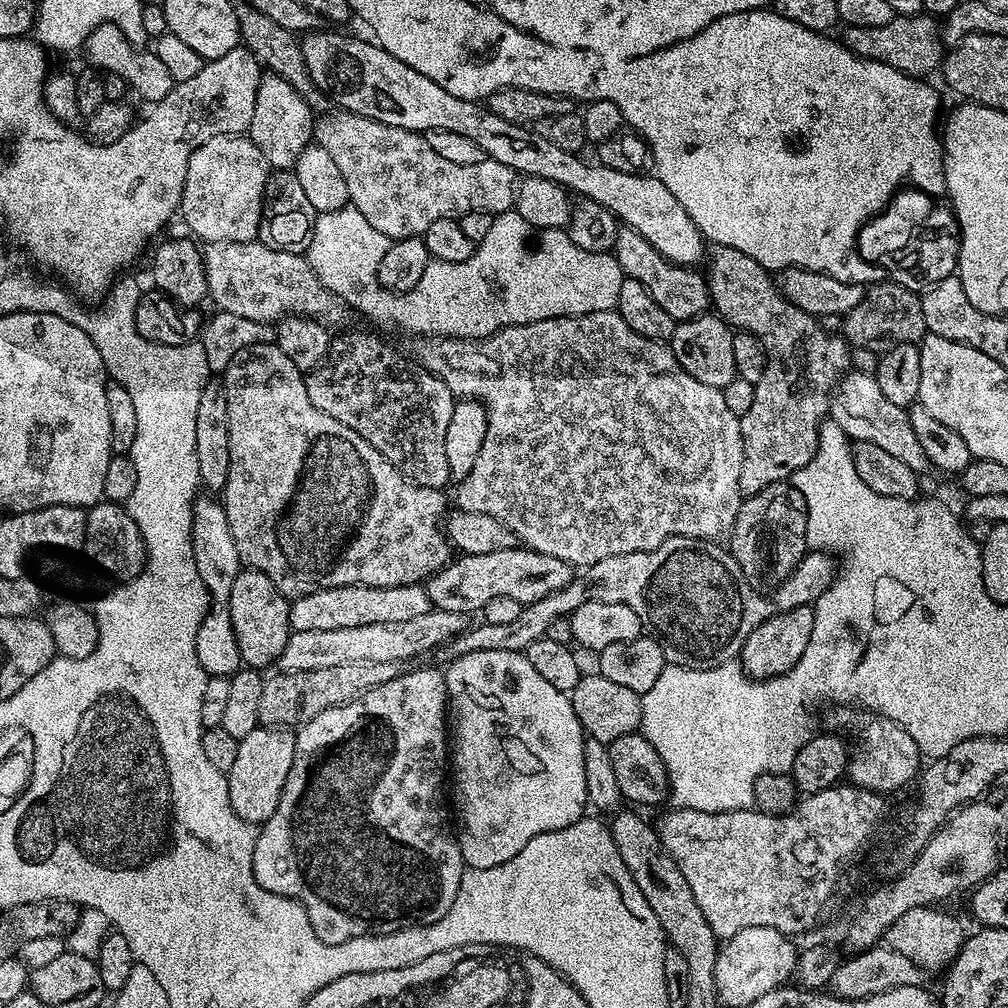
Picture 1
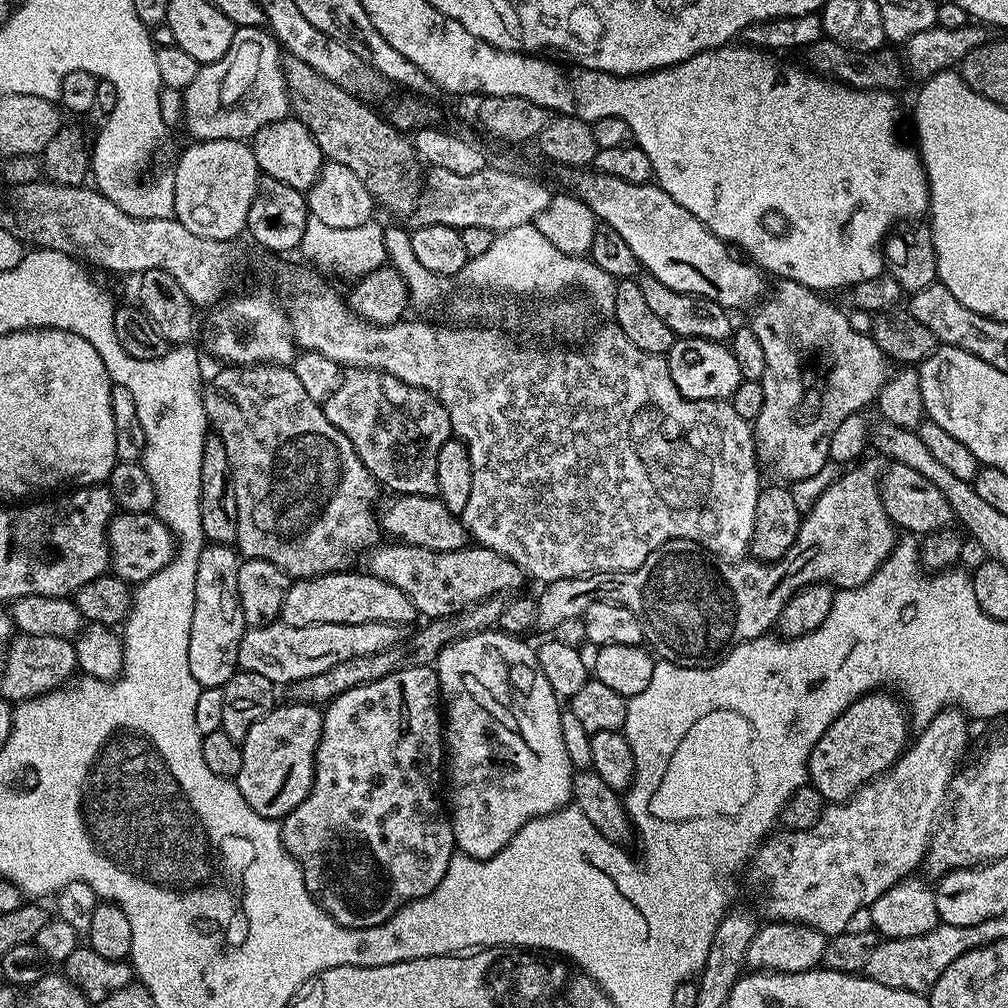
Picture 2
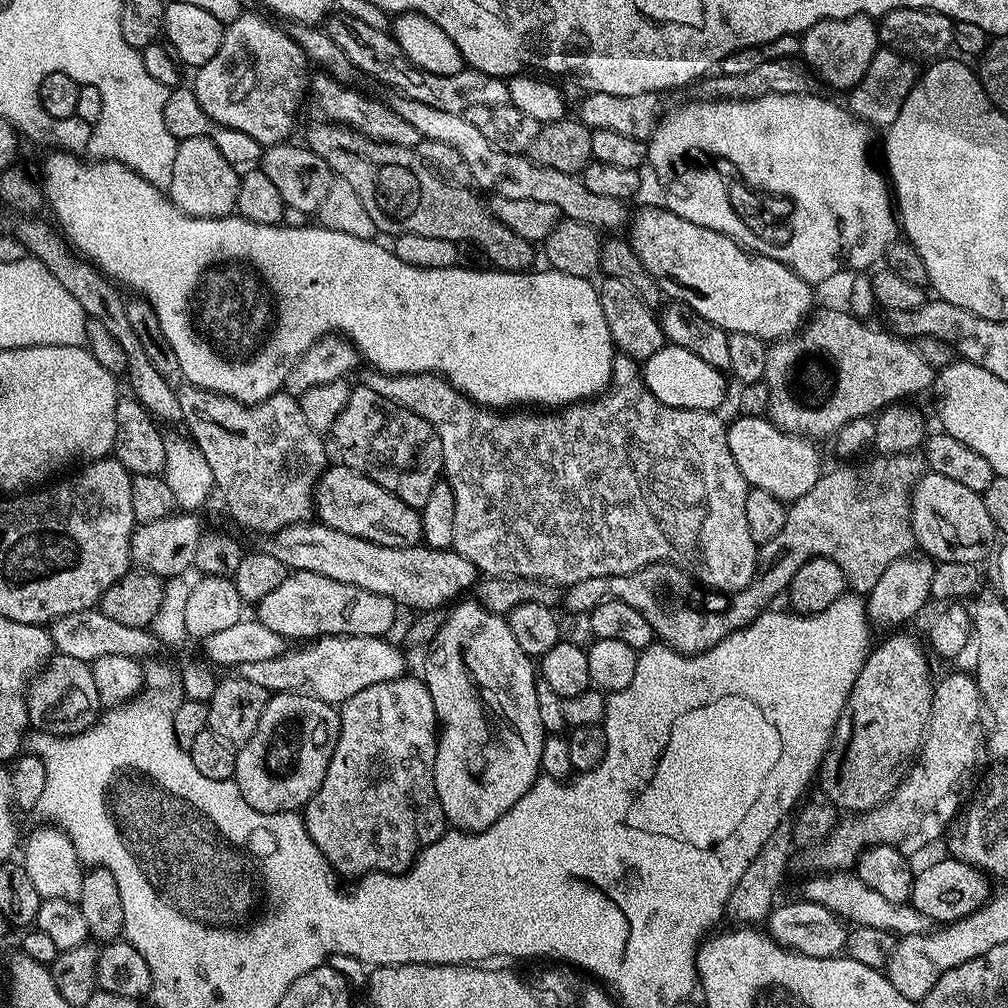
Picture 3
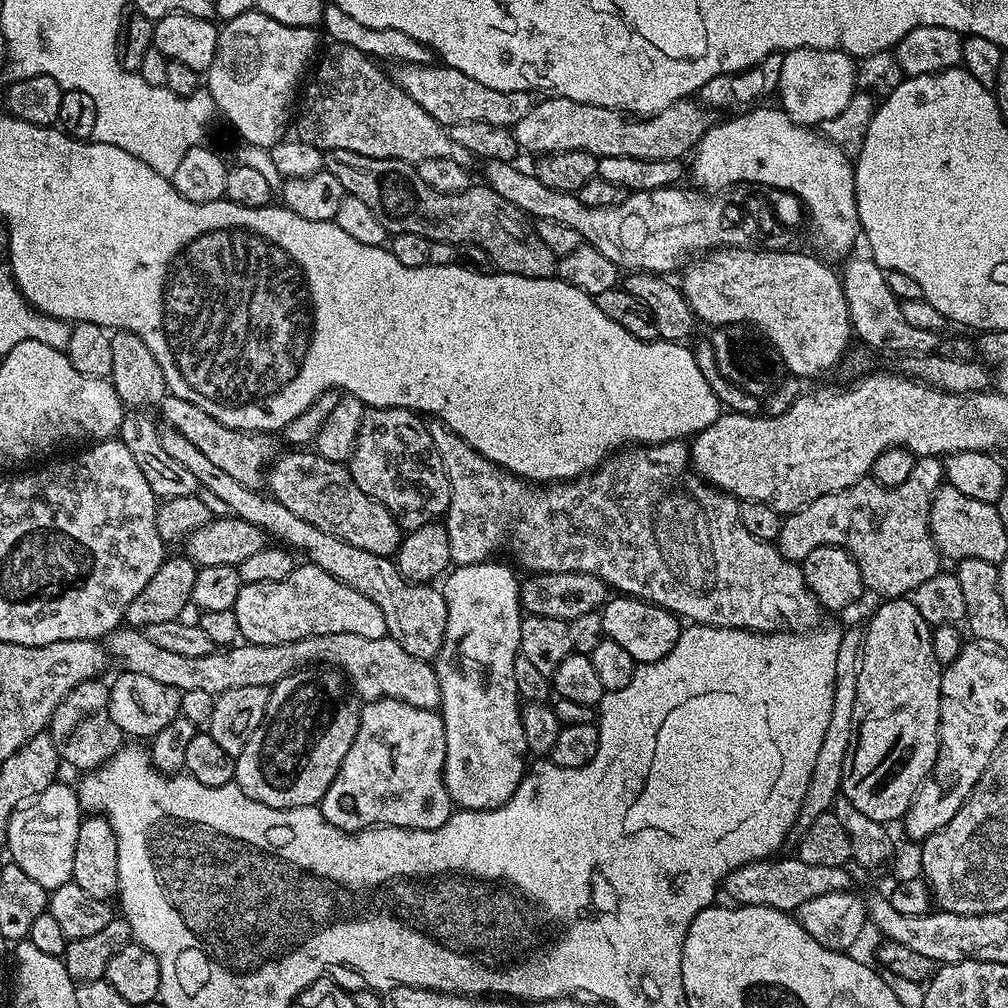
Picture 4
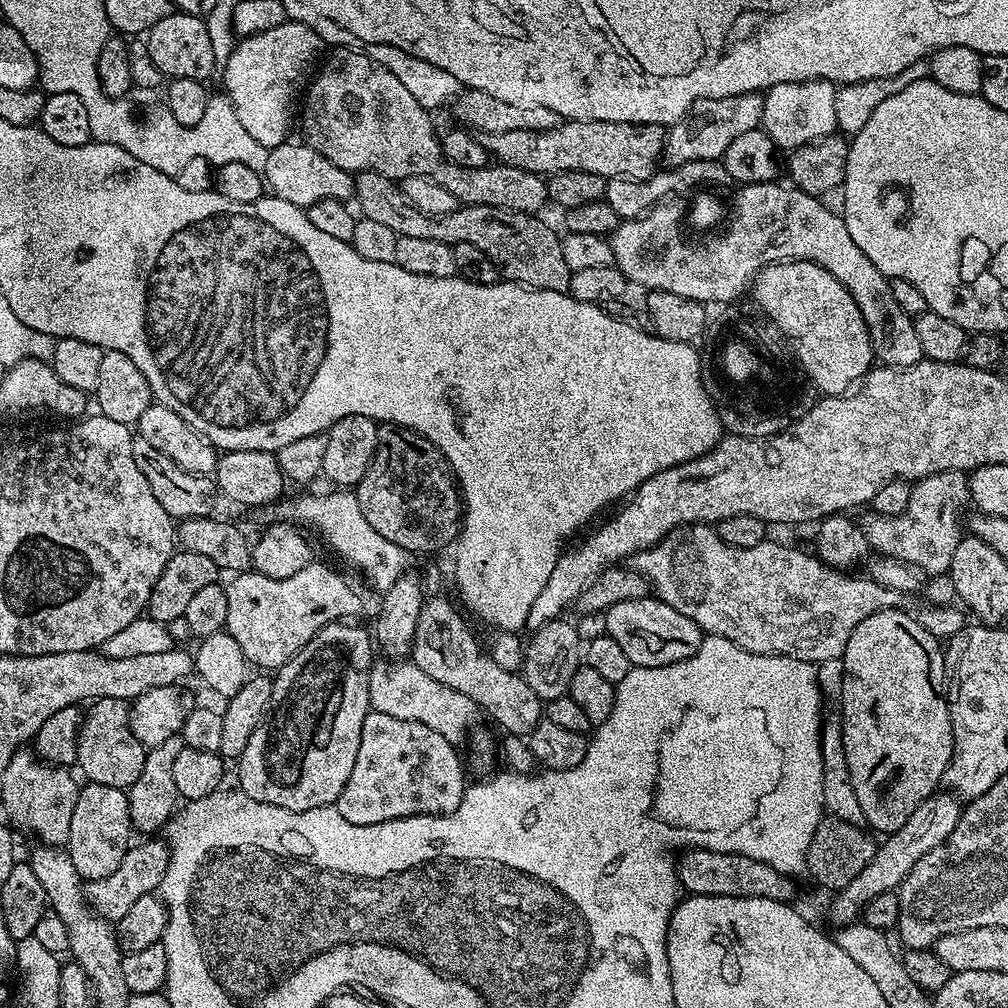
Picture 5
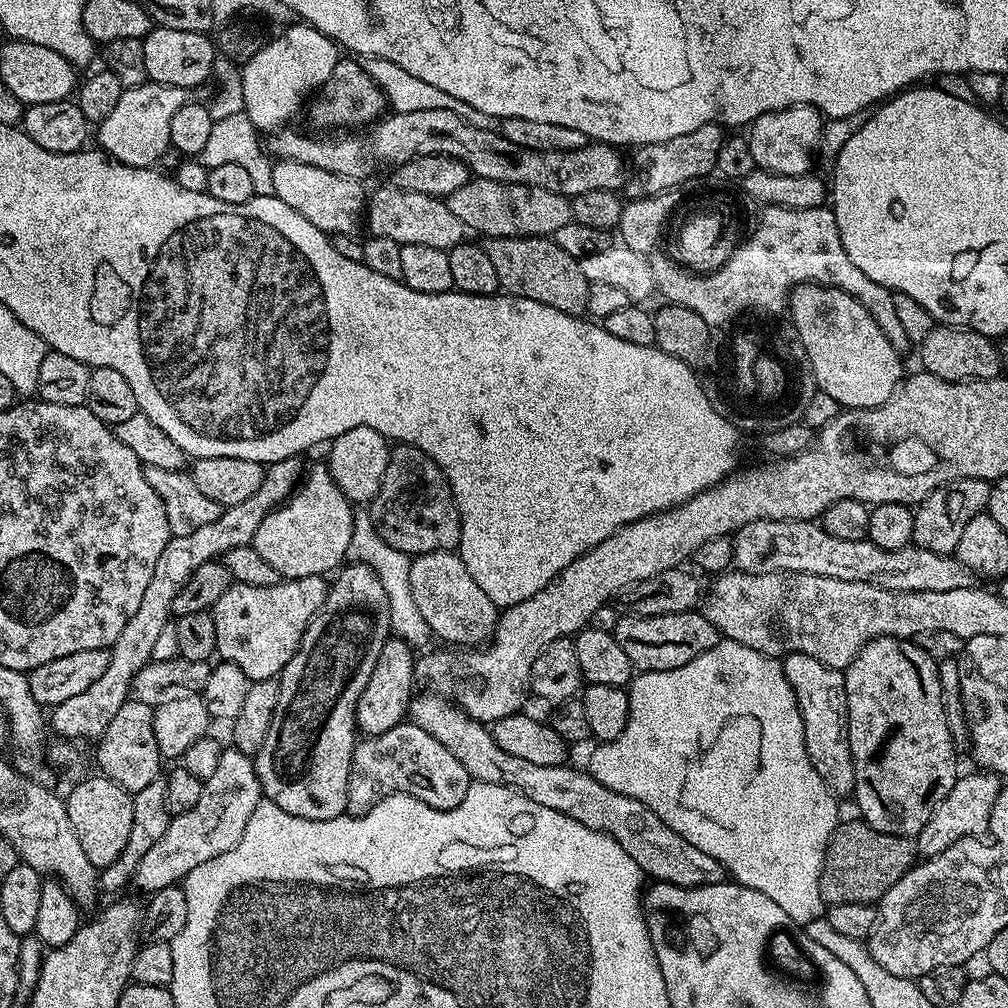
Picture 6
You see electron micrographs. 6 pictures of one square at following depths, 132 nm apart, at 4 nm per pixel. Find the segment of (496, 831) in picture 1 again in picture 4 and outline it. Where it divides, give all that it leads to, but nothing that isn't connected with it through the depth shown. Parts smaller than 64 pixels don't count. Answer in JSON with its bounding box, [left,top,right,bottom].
[434,558,528,812]

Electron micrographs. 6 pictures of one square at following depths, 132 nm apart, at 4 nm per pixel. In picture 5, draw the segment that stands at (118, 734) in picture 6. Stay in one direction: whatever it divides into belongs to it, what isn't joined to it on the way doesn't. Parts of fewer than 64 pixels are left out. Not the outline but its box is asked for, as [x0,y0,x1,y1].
[76,696,146,790]

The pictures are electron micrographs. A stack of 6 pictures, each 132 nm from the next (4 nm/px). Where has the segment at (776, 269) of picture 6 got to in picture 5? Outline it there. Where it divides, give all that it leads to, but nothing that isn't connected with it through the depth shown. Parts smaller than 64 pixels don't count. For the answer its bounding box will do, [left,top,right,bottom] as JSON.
[610,180,924,368]

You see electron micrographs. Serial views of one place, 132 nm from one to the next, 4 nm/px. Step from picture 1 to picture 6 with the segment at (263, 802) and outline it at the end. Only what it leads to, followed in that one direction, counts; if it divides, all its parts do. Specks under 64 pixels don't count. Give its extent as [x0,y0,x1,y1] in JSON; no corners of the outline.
[254,562,392,820]

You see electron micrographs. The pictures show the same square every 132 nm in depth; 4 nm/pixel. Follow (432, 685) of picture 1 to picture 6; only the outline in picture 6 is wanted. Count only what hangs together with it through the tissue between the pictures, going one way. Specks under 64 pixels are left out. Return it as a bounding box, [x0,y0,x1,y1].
[347,722,470,815]

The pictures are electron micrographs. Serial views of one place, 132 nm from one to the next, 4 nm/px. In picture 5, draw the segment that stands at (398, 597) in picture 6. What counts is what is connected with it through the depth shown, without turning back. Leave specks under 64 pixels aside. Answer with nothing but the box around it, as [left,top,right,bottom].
[243,489,408,592]

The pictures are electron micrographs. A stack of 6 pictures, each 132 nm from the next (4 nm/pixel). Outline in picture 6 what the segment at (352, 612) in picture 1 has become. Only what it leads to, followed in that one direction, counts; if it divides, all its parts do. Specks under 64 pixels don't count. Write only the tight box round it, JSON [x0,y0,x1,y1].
[210,576,329,682]

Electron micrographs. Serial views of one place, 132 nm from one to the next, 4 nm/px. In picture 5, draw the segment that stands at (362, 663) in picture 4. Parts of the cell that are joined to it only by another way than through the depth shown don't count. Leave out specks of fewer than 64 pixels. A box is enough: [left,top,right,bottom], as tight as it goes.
[368,658,478,746]

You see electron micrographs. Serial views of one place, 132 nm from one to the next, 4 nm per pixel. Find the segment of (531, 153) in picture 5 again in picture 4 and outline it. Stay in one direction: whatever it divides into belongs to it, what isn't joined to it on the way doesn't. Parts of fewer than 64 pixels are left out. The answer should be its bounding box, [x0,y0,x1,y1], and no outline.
[514,96,717,160]

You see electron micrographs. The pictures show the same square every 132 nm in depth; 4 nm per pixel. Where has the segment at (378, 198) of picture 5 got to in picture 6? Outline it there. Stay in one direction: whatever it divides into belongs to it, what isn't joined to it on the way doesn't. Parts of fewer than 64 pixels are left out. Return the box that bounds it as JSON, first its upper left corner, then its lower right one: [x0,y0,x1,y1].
[482,236,589,317]

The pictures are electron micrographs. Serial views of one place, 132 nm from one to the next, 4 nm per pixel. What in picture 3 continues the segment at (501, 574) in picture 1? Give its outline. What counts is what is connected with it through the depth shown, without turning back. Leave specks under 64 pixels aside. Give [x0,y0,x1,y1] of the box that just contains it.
[262,522,478,610]

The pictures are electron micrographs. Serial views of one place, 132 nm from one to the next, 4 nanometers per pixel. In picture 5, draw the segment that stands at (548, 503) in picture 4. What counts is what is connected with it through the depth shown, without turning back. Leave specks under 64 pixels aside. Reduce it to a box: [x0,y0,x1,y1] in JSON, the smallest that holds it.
[630,524,901,666]

